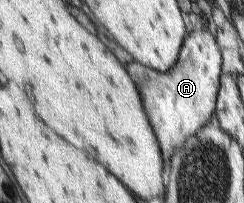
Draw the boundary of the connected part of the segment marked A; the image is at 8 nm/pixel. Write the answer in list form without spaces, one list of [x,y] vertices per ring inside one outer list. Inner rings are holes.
[[[196,26],[191,29],[188,37],[183,39],[176,63],[167,72],[157,72],[132,61],[126,64],[126,73],[130,75],[136,91],[140,93],[143,110],[162,153],[162,161],[169,161],[171,155],[180,149],[188,138],[195,136],[210,121],[214,121],[216,89],[219,89],[219,81],[222,78],[221,53],[218,53],[216,43],[206,29],[199,29]]]

